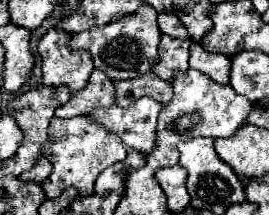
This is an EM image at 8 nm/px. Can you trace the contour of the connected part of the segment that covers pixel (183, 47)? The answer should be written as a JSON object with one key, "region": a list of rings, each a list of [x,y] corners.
{"region":[[[161,35],[159,61],[153,67],[153,73],[169,81],[177,71],[189,69],[189,45],[191,39],[173,39],[169,35]]]}

